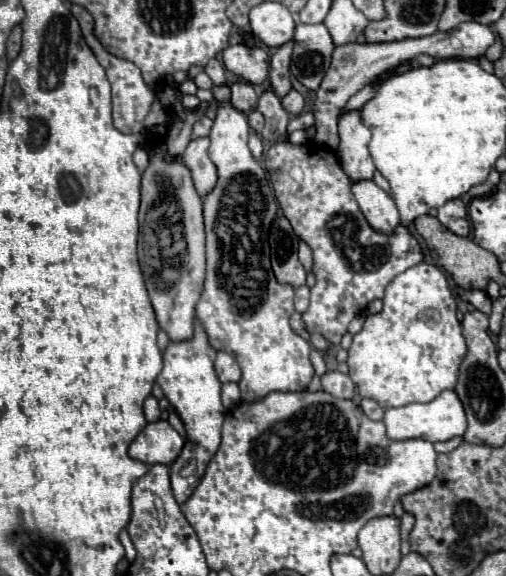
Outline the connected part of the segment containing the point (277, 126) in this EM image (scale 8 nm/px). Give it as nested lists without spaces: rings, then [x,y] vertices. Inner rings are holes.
[[[263,92],[263,96],[259,98],[259,104],[257,104],[257,110],[265,118],[265,128],[261,132],[261,138],[269,140],[269,142],[281,140],[285,136],[285,130],[287,130],[289,114],[281,106],[279,98],[273,92]]]

